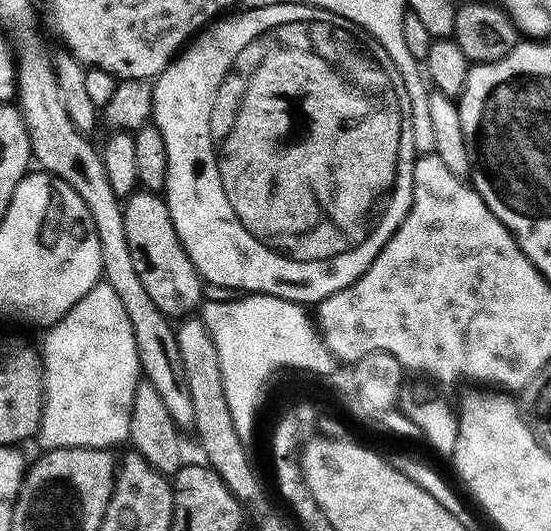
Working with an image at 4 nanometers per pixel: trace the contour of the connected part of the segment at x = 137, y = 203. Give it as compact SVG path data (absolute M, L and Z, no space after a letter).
M138 189L136 192L124 199L123 228L127 228L127 248L131 248L131 260L135 263L135 272L139 272L139 280L143 280L143 288L147 288L147 296L155 300L169 320L180 320L192 315L193 310L202 305L203 302L203 279L198 274L195 264L187 256L179 236L175 232L175 224L171 224L171 212L167 208L164 197L152 190Z

